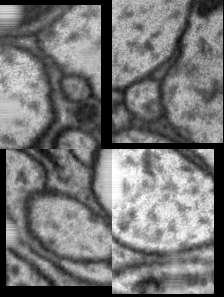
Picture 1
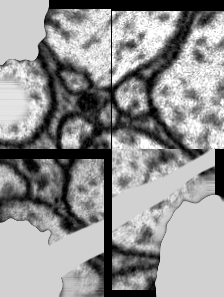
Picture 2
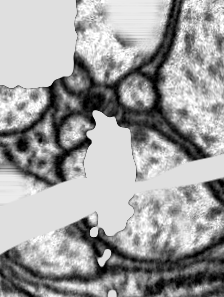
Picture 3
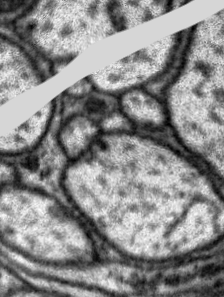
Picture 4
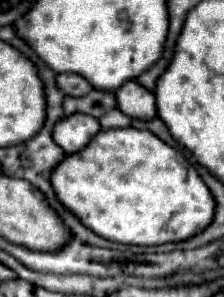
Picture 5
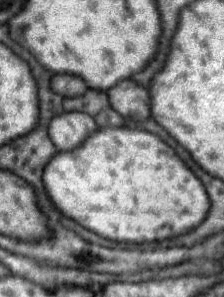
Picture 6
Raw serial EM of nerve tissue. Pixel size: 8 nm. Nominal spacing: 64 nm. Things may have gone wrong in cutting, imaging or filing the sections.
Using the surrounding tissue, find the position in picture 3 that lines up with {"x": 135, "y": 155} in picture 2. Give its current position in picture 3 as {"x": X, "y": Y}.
{"x": 150, "y": 169}

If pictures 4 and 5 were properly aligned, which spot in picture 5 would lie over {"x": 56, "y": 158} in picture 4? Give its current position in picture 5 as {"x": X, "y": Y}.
{"x": 53, "y": 156}

